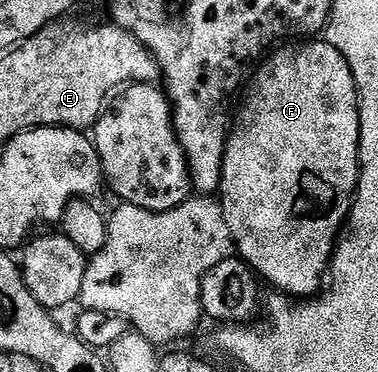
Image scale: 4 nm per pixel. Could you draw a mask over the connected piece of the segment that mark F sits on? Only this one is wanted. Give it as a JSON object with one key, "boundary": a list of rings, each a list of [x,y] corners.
{"boundary":[[[292,41],[287,45],[277,46],[260,65],[252,84],[251,79],[247,84],[248,96],[240,107],[240,116],[237,119],[235,116],[228,133],[228,143],[224,147],[224,164],[220,174],[218,202],[226,217],[226,225],[230,225],[230,237],[239,258],[243,259],[261,280],[266,279],[273,283],[276,286],[273,288],[277,292],[293,297],[312,297],[321,290],[319,287],[324,279],[324,270],[327,269],[328,262],[334,259],[338,236],[345,226],[348,212],[352,209],[352,196],[356,194],[356,186],[360,180],[360,102],[356,96],[354,73],[350,73],[346,57],[342,57],[342,53],[338,53],[338,49],[334,49],[334,45],[327,41]]]}

